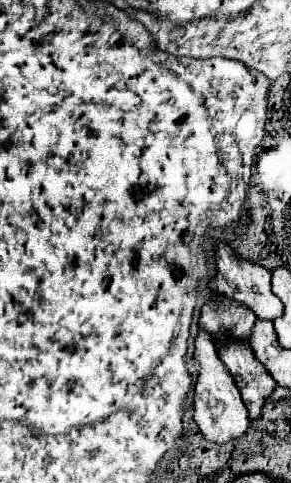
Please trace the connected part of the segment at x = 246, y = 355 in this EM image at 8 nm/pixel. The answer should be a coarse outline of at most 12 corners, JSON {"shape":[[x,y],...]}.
{"shape":[[247,340],[217,342],[241,390],[249,420],[261,414],[275,380]]}

